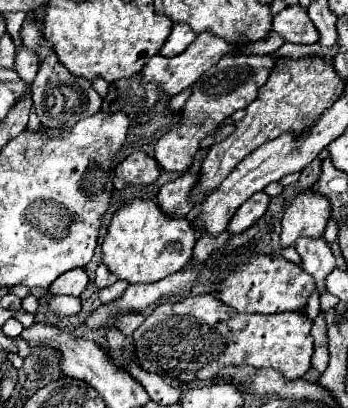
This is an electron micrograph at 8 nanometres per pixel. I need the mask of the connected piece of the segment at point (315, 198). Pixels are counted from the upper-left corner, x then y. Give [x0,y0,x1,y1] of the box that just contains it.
[282,191,330,247]

